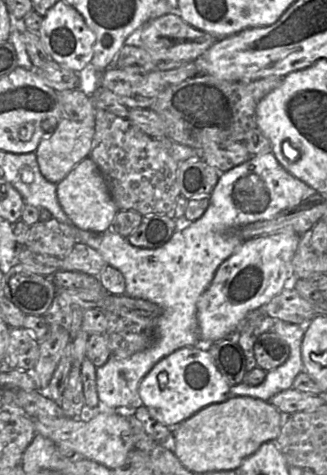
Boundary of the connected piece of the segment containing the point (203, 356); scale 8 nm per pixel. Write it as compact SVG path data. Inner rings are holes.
M188 346L158 361L139 383L138 393L153 420L174 428L206 406L231 398L230 387L206 347Z

